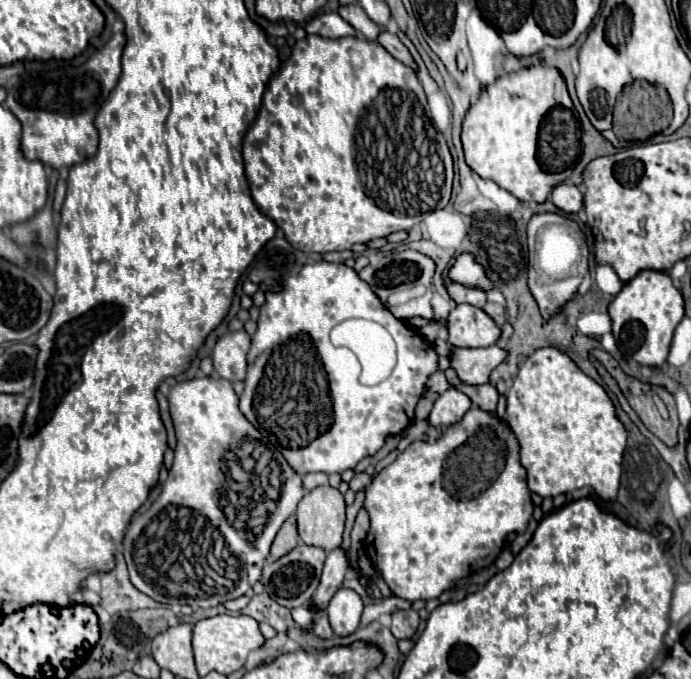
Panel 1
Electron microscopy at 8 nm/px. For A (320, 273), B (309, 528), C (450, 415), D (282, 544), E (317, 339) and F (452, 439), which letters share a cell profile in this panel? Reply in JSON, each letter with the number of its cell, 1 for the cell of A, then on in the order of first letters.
{"A":1,"B":2,"C":3,"D":4,"E":1,"F":5}

